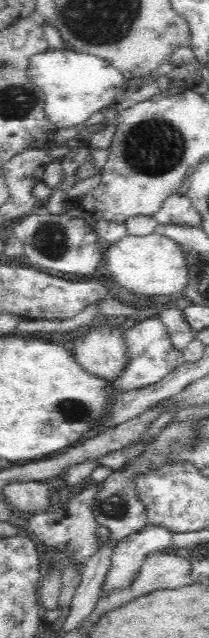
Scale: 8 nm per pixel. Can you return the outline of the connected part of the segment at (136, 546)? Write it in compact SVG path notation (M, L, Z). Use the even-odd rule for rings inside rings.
M148 523L139 532L117 542L112 548L110 565L101 583L98 598L103 600L119 590L129 590L147 556L171 549L172 536L169 529Z

